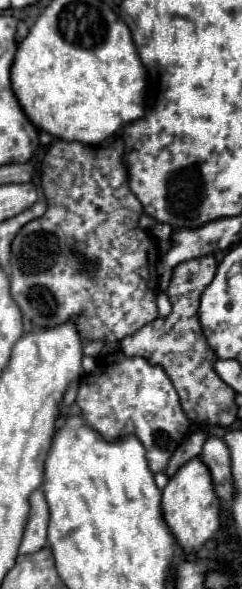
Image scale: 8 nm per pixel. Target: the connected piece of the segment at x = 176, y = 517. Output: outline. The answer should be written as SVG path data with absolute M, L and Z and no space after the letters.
M193 457L191 461L181 465L173 477L169 477L169 483L163 489L161 507L163 507L165 523L169 525L169 529L173 531L173 535L177 537L179 545L185 551L199 549L215 535L215 531L219 531L221 501L215 495L211 473L209 473L207 465L201 461L201 457Z

